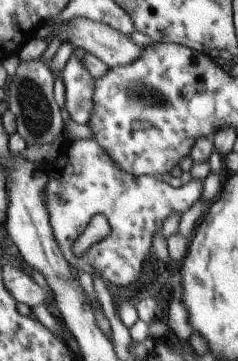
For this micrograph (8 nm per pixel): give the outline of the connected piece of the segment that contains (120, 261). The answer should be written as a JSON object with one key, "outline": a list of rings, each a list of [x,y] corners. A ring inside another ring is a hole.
{"outline":[[[94,139],[66,141],[64,150],[60,153],[59,158],[49,166],[49,170],[51,184],[50,188],[45,190],[45,202],[49,206],[55,236],[61,244],[61,250],[63,250],[65,257],[77,269],[81,268],[90,275],[99,272],[103,279],[109,280],[115,286],[125,286],[125,288],[141,279],[141,274],[144,273],[146,267],[145,258],[153,246],[153,234],[162,229],[162,224],[169,217],[182,215],[186,210],[189,210],[193,204],[200,200],[202,195],[203,181],[193,179],[188,184],[174,188],[160,176],[138,177],[124,171],[116,164],[112,155]],[[96,214],[103,214],[108,218],[111,232],[103,240],[93,244],[83,256],[76,256],[73,252],[73,246],[79,240],[79,236],[87,230],[87,226],[91,224],[91,220],[95,218]]]}

